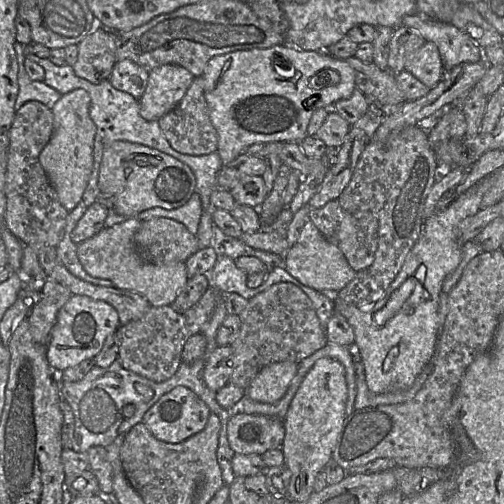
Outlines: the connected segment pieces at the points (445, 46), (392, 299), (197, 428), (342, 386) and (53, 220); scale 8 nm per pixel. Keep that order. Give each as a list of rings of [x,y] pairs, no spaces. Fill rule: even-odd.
[[[419,13],[406,15],[402,25],[417,31],[426,41],[437,45],[445,72],[463,63],[476,63],[483,60],[483,51],[472,42],[471,37],[449,23],[432,20]]]
[[[490,174],[461,194],[447,208],[425,220],[417,242],[406,256],[386,296],[373,308],[362,310],[343,300],[335,299],[334,309],[347,319],[354,330],[353,349],[364,366],[366,384],[372,393],[383,394],[410,387],[430,362],[433,351],[437,350],[440,293],[445,279],[455,270],[462,258],[462,244],[457,237],[458,226],[464,219],[480,210],[483,196],[492,184],[493,174]]]
[[[177,386],[149,408],[142,422],[155,438],[167,443],[180,443],[200,432],[207,424],[210,409],[206,403],[192,390],[185,386]]]
[[[318,359],[304,376],[283,420],[285,437],[281,449],[291,472],[287,499],[305,502],[314,492],[317,474],[332,460],[332,451],[346,419],[348,388],[344,366],[337,360]]]
[[[31,100],[16,111],[14,121],[9,131],[10,144],[7,153],[7,170],[5,179],[5,195],[7,199],[4,224],[23,245],[30,246],[37,254],[39,263],[44,270],[45,278],[58,282],[68,288],[73,295],[84,295],[94,300],[103,300],[113,306],[118,312],[120,325],[140,319],[151,307],[148,300],[135,292],[121,290],[116,287],[103,287],[84,281],[73,274],[62,264],[57,254],[57,246],[65,233],[66,219],[69,212],[60,203],[43,167],[39,155],[52,137],[54,118],[52,110],[43,103]]]

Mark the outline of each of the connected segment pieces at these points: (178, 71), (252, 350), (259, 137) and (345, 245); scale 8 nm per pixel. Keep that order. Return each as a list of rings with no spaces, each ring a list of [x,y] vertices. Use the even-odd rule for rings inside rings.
[[[175,64],[151,70],[144,94],[139,99],[140,115],[147,121],[158,120],[180,102],[194,78],[190,71]]]
[[[291,282],[276,283],[253,296],[248,300],[247,306],[239,314],[239,317],[240,329],[230,344],[232,348],[232,373],[229,382],[245,390],[264,366],[281,361],[300,362],[329,342],[312,301],[300,287]]]
[[[285,44],[216,55],[208,61],[202,78],[209,117],[218,136],[216,152],[222,166],[232,162],[255,143],[301,143],[308,136],[308,125],[315,111],[320,108],[331,109],[337,101],[350,98],[356,89],[355,70],[346,60],[335,58],[327,51],[302,50]],[[324,71],[334,71],[331,72],[334,75],[333,82],[314,83],[314,75]]]
[[[335,199],[321,208],[311,209],[310,219],[322,235],[342,251],[356,272],[368,268],[373,263],[378,247],[378,220],[374,214],[369,211],[351,213]]]

